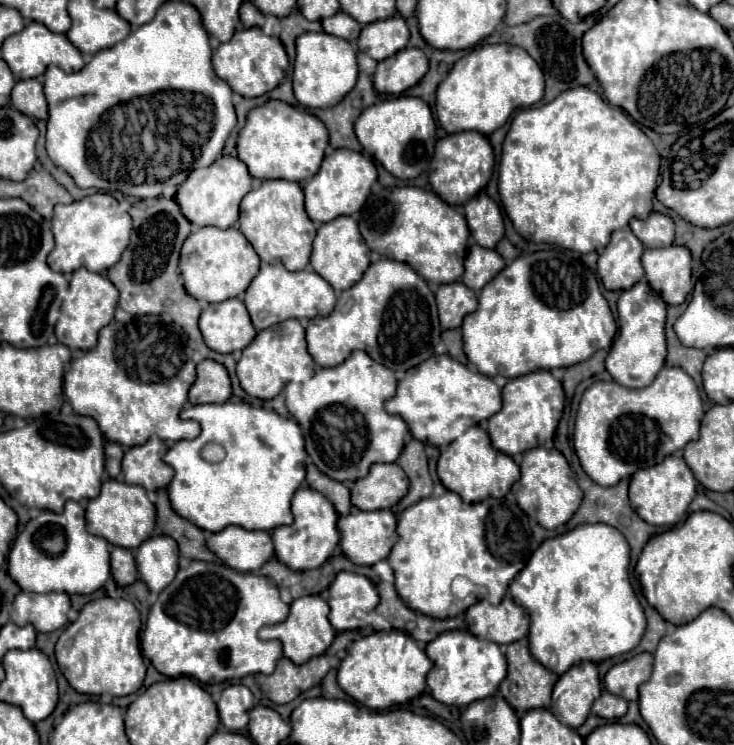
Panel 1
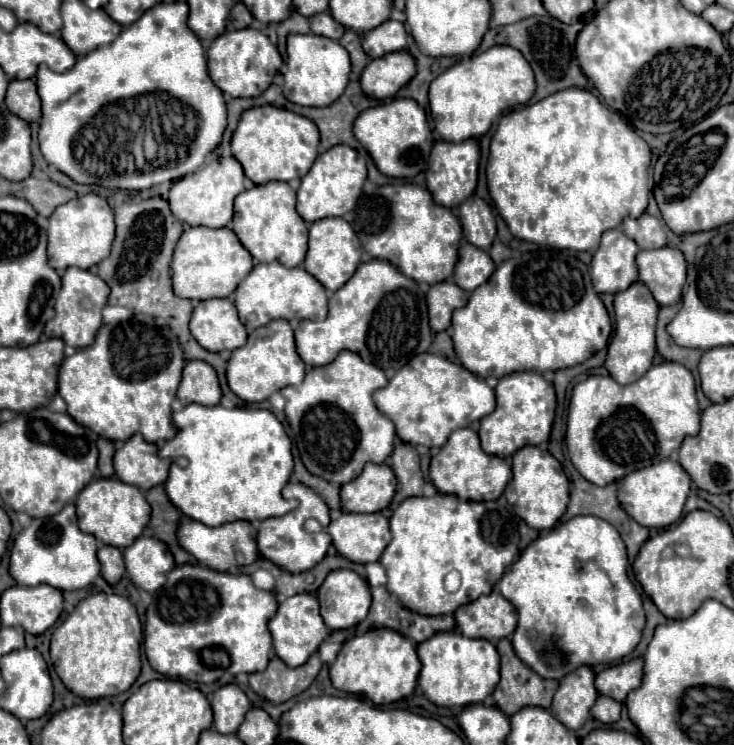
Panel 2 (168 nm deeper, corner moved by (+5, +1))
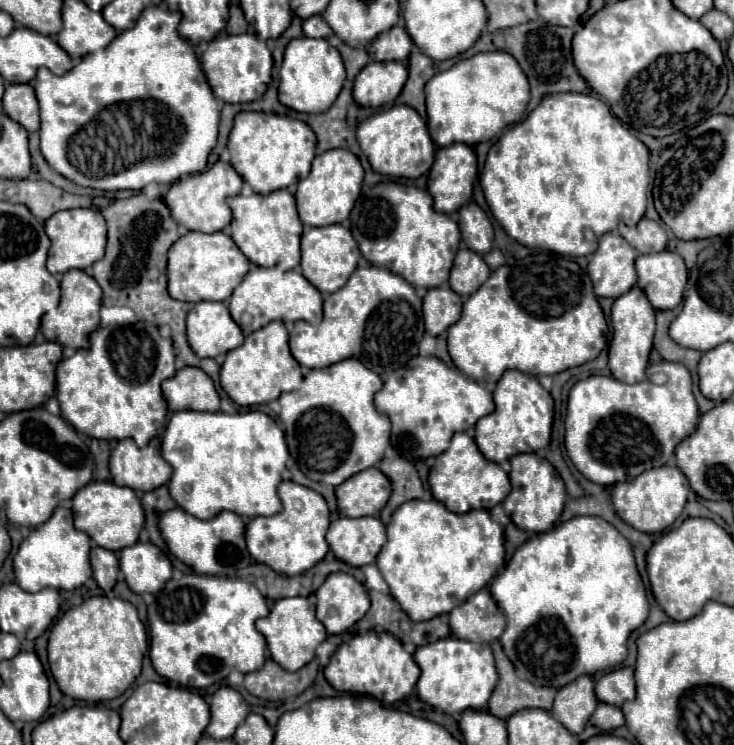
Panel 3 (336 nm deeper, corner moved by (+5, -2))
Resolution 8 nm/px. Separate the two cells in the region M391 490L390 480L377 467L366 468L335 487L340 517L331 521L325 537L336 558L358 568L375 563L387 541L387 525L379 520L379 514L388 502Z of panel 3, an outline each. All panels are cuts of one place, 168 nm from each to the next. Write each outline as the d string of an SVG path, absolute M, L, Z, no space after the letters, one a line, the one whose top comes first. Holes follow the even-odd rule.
M377 467L366 468L335 487L341 517L379 517L391 495L391 483Z
M339 517L331 521L326 534L329 550L349 566L375 563L387 541L387 525L379 517Z

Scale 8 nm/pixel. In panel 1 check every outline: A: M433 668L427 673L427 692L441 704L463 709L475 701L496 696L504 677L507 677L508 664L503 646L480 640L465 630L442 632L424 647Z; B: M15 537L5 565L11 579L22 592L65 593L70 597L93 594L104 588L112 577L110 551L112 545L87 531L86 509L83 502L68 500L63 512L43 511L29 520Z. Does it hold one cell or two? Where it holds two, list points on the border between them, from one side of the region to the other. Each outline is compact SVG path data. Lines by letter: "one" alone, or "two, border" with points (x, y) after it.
A: one
B: one

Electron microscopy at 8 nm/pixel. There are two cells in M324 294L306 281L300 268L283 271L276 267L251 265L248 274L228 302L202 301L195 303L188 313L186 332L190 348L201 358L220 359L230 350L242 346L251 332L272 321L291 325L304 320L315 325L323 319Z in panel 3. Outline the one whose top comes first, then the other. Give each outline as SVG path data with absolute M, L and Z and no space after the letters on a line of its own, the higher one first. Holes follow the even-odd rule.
M251 265L248 274L234 289L227 302L230 315L248 337L251 332L267 326L272 321L281 321L291 325L304 320L315 325L323 319L324 294L311 282L306 281L300 268L283 271L276 267Z
M197 302L187 316L187 340L201 358L220 359L244 343L245 334L232 319L227 302Z

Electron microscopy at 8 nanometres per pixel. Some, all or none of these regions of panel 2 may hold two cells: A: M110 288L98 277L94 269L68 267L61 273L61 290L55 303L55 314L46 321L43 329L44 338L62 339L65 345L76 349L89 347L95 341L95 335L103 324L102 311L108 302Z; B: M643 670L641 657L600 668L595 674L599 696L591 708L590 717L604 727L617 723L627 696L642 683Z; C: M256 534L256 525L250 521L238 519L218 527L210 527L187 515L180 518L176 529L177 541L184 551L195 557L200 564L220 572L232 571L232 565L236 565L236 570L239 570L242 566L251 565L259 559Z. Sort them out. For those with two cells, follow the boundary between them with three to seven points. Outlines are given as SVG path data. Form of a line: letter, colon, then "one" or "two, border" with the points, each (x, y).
A: one
B: two, border (599, 695), (610, 696), (623, 705)
C: one

